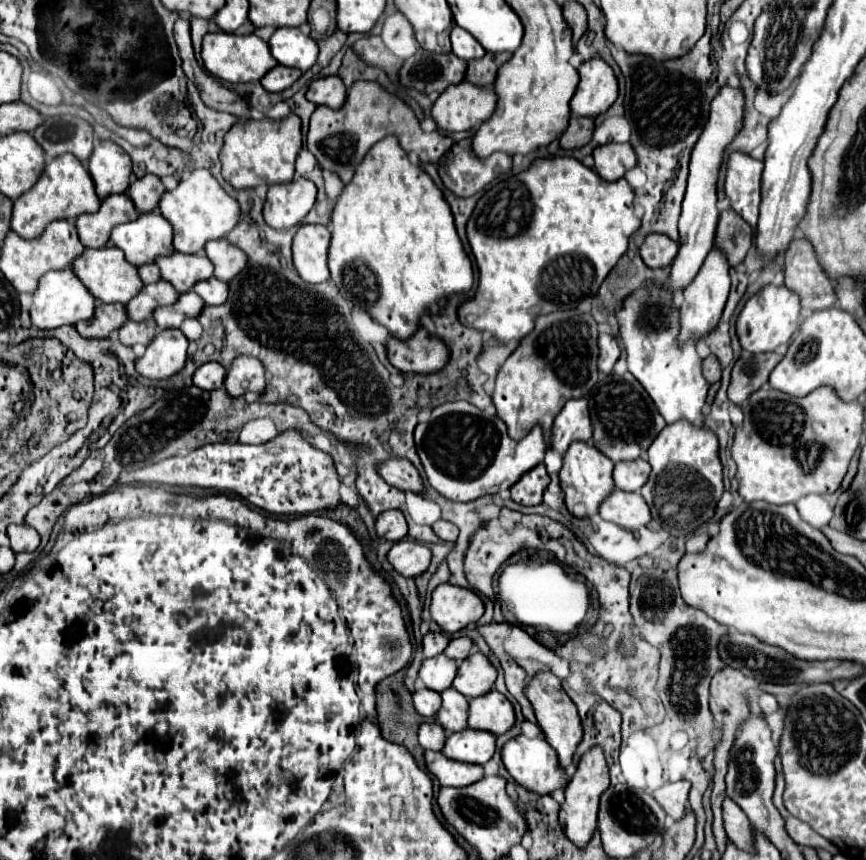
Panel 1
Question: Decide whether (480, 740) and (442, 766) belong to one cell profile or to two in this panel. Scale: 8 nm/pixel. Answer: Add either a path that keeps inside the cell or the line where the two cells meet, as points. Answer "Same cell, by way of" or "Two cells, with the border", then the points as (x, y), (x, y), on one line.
Two cells, with the border (442, 751), (450, 759), (482, 766)

